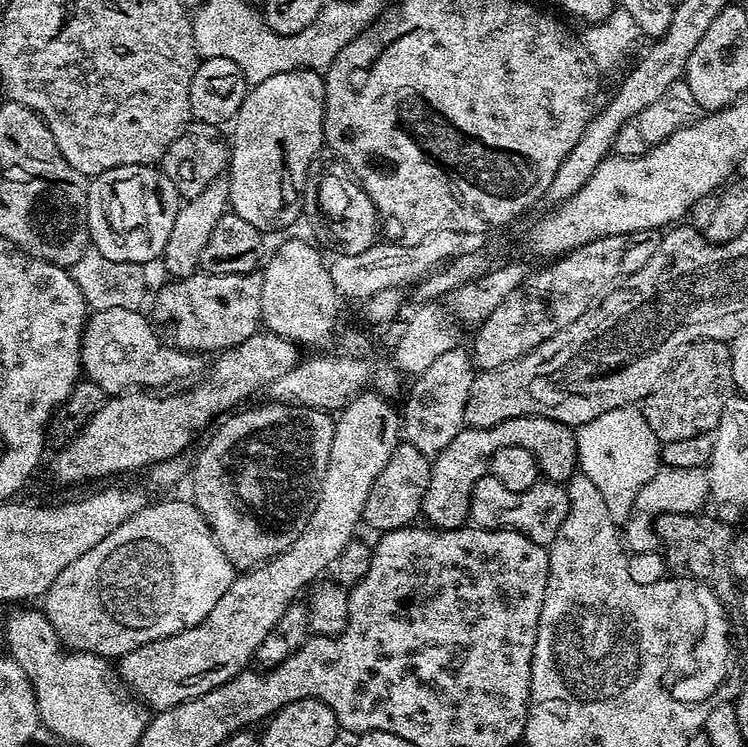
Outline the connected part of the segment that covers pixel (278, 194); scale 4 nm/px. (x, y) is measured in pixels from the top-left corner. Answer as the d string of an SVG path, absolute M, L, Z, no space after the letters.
M299 68L286 74L274 74L266 78L266 82L251 85L244 95L242 106L235 114L231 128L230 159L226 169L231 211L236 212L238 218L246 218L250 226L265 234L290 227L296 219L301 219L302 186L310 179L316 151L325 147L323 75L310 68Z

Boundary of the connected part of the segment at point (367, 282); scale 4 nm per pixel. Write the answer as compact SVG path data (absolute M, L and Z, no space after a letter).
M438 230L438 234L430 234L414 246L377 242L370 246L370 250L362 250L362 254L337 255L336 261L328 264L328 273L334 282L337 293L345 301L367 302L381 290L403 289L404 284L410 286L422 280L429 272L465 251L469 247L468 240L470 240L470 236L467 232Z

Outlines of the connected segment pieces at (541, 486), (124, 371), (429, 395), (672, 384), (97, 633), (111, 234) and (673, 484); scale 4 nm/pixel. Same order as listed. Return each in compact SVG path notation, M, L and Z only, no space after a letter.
M485 474L472 491L471 523L478 528L509 528L539 544L551 544L558 534L558 526L566 520L568 490L563 483L544 483L538 482L530 490L509 490L498 478Z
M135 308L93 311L84 325L80 367L83 375L97 383L107 394L129 390L168 390L171 384L183 385L195 381L201 375L201 357L185 352L183 348L176 347L175 343L163 344L156 333L157 325L142 313Z
M463 347L446 350L442 358L437 358L421 376L411 381L408 401L402 404L402 436L414 450L422 455L435 458L465 427L464 411L466 398L470 398L470 386L474 375L472 357Z
M695 340L677 355L667 376L644 399L642 411L650 430L665 445L692 440L716 429L732 387L729 345L722 340Z
M187 499L184 500L164 500L161 504L149 502L142 510L138 510L138 514L126 518L126 522L118 526L118 530L106 534L106 538L98 542L98 546L90 546L90 550L86 550L82 558L74 558L74 562L70 562L70 566L66 566L66 570L62 570L58 578L54 578L50 590L42 597L42 611L65 648L74 652L89 652L105 658L119 658L125 656L130 650L138 650L138 646L146 642L154 642L158 638L173 636L182 630L198 626L198 622L202 622L202 618L206 618L206 614L210 614L210 610L218 606L218 598L222 598L222 594L230 590L238 572L232 567L223 550L216 545L212 527L208 525L206 518L196 509L195 504Z
M150 164L118 166L100 176L91 177L88 186L88 234L91 247L118 262L142 265L151 259L161 258L181 203L182 197L174 190L174 182L166 178L163 170Z
M680 464L662 466L638 490L638 498L634 498L634 506L630 510L627 520L622 524L622 540L629 553L654 552L661 547L660 537L656 534L656 520L662 514L693 514L699 513L705 503L709 503L710 482L707 471L701 468L683 468Z

